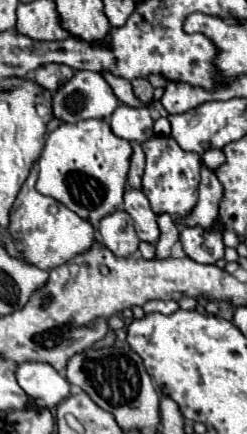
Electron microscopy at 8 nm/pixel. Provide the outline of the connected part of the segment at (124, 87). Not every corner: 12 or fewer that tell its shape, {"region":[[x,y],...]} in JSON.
{"region":[[103,75],[117,99],[131,107],[148,107],[133,95],[131,82]]}

